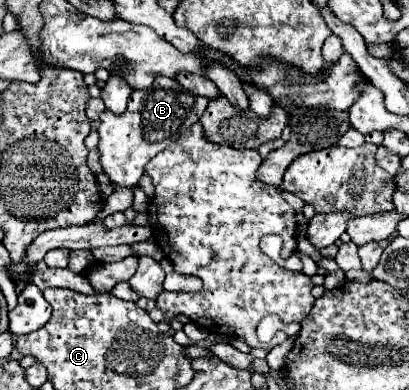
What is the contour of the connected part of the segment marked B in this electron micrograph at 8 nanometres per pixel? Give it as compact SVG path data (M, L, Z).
M158 75L156 83L150 89L132 91L124 115L104 111L104 115L100 115L100 127L98 127L100 135L98 151L102 169L112 181L112 185L134 187L144 175L146 163L162 149L166 149L172 141L176 141L188 127L192 127L204 113L206 105L208 99L184 91L184 87L176 83L176 79Z

